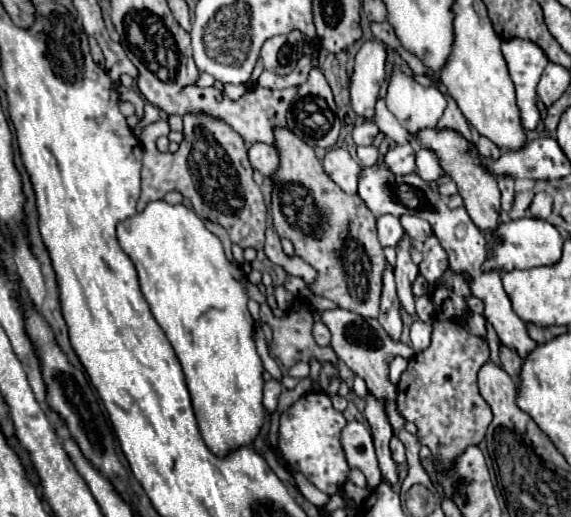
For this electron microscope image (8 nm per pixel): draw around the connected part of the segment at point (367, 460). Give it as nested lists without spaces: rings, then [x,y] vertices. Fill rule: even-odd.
[[[349,421],[341,431],[341,447],[345,451],[349,467],[363,471],[363,475],[367,477],[367,489],[377,489],[377,485],[381,483],[381,471],[377,467],[371,431],[359,421]]]

